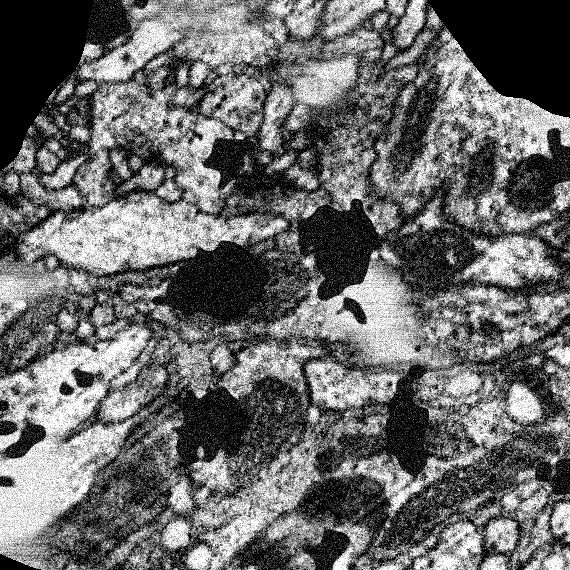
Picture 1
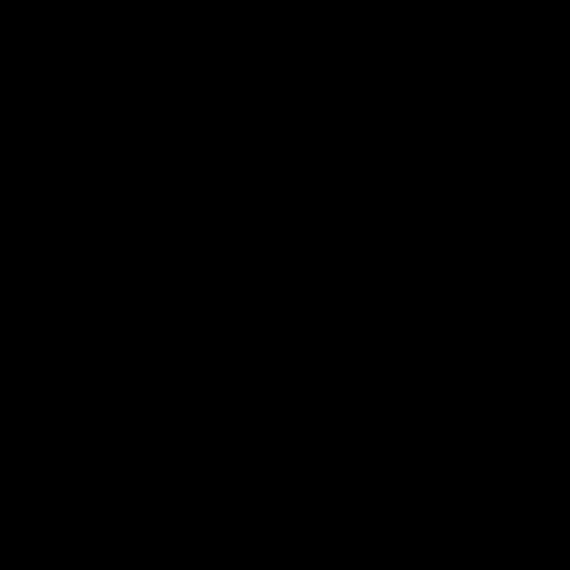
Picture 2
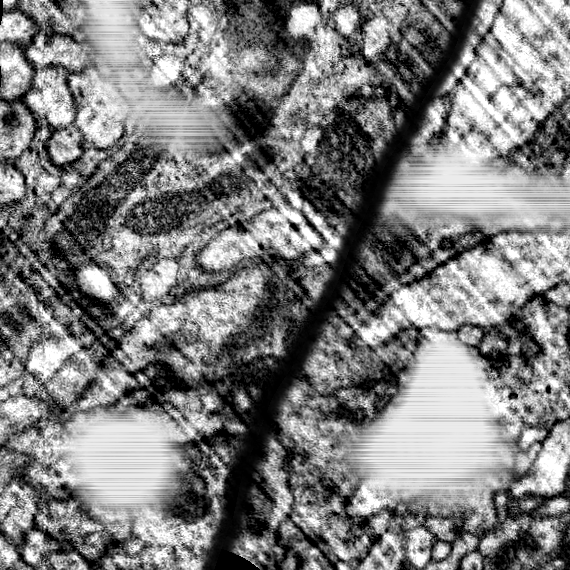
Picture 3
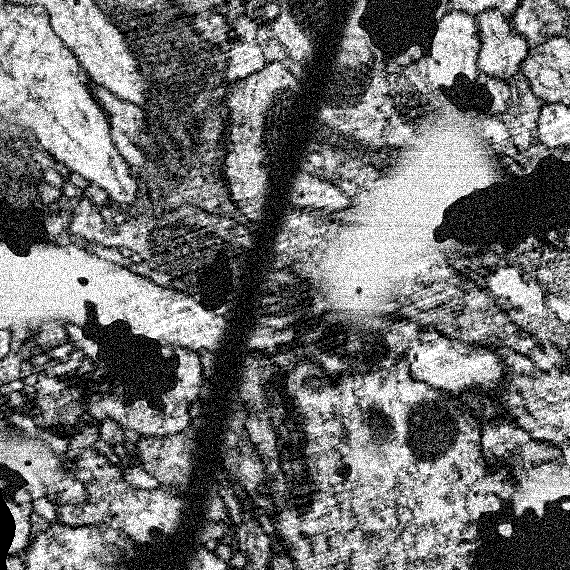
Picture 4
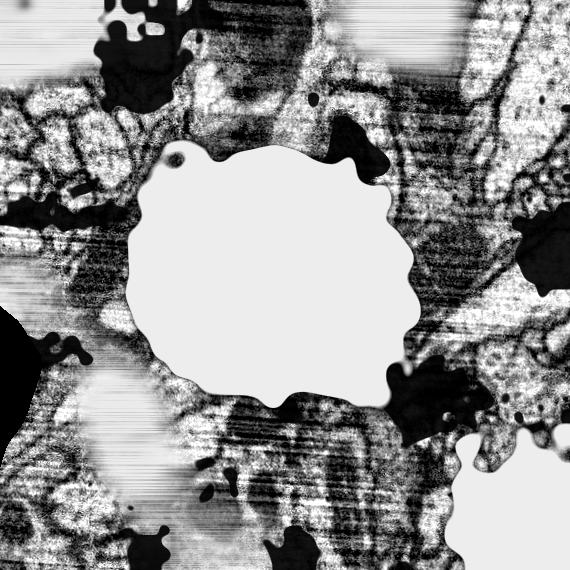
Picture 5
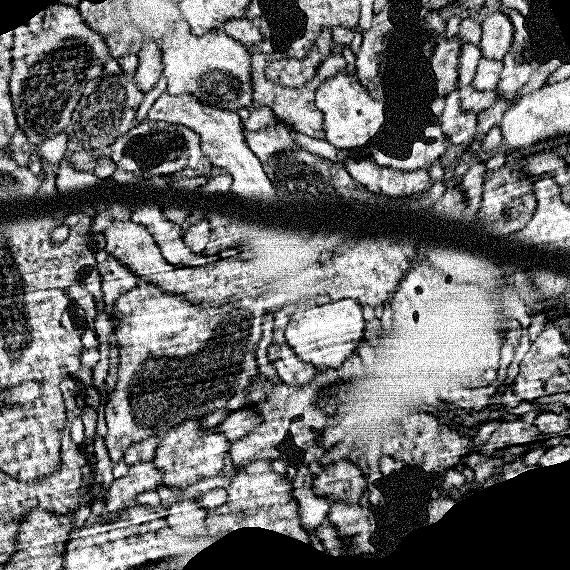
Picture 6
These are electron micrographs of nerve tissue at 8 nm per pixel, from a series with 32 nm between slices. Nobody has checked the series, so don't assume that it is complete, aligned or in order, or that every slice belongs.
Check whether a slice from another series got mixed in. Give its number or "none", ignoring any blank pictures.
6

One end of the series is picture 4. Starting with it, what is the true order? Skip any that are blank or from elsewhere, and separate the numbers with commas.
4, 5, 1, 3

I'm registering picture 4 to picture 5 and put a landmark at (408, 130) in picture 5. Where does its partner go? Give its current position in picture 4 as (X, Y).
(217, 124)

